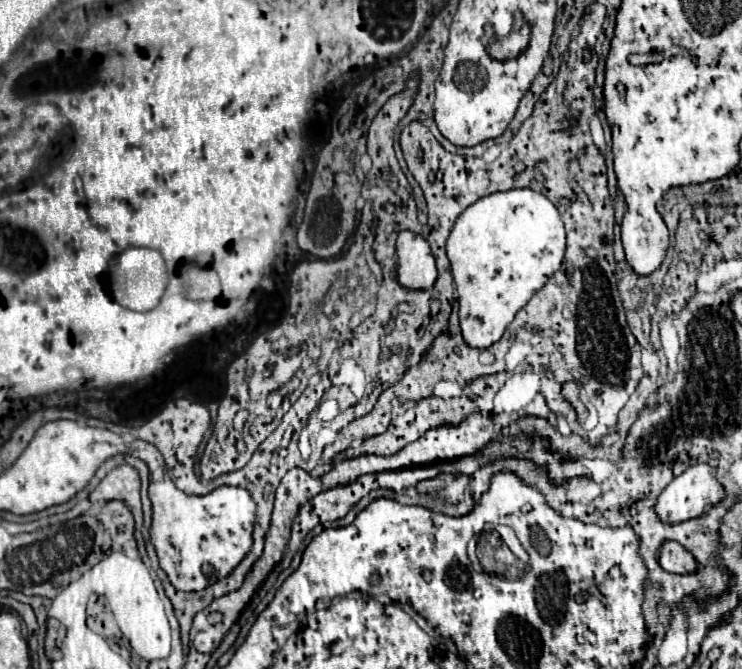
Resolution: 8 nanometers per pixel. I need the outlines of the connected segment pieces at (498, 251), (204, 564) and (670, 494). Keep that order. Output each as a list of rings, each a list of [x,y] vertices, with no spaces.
[[[532,189],[492,193],[470,205],[446,241],[460,303],[462,337],[474,349],[494,345],[514,315],[560,267],[566,249],[564,225],[554,203]]]
[[[158,479],[152,483],[150,489],[150,501],[152,501],[152,529],[150,539],[156,547],[160,567],[166,571],[170,583],[180,591],[202,591],[210,585],[210,579],[216,577],[228,577],[236,565],[250,553],[252,545],[252,531],[256,523],[256,503],[252,501],[250,493],[242,487],[218,487],[212,493],[204,497],[186,495],[178,491],[172,483],[172,479]]]
[[[698,463],[688,467],[680,477],[676,477],[658,497],[656,501],[656,513],[658,519],[662,523],[668,525],[676,525],[680,521],[688,521],[688,519],[696,519],[702,517],[712,505],[720,503],[722,499],[726,499],[726,489],[724,485],[716,479],[716,471],[714,467],[710,467],[708,463]]]

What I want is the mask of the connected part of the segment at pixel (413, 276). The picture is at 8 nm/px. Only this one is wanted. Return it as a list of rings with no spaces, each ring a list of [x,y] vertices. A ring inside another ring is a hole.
[[[412,231],[398,233],[396,281],[406,289],[432,289],[436,281],[436,265],[422,235]]]

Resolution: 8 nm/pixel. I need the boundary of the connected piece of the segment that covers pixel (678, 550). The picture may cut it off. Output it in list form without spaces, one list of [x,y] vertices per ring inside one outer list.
[[[676,541],[662,543],[658,561],[660,561],[662,569],[666,569],[670,573],[686,575],[686,573],[698,571],[698,561],[694,561],[694,557],[690,557],[690,553],[686,553],[686,549],[682,549],[682,545],[678,545]]]

